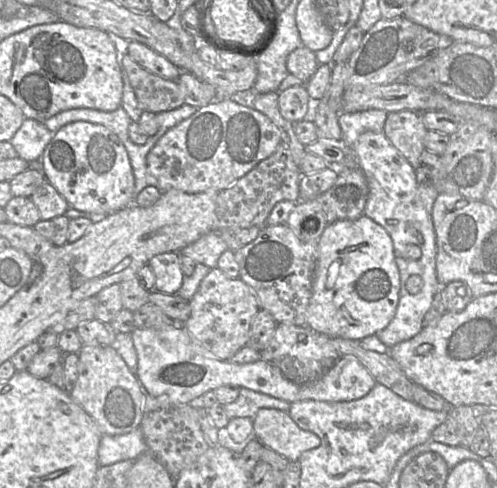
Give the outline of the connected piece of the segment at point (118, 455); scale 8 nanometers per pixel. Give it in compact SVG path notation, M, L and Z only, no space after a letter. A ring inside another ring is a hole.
M141 427L126 434L104 434L99 447L99 465L137 459L149 452Z

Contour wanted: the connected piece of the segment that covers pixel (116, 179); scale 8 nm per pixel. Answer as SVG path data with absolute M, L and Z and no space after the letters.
M86 121L69 123L53 133L41 157L42 173L70 207L89 214L92 222L135 204L135 178L126 148L109 128Z

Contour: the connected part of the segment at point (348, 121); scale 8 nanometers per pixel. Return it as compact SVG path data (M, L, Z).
M366 110L355 113L341 113L339 125L342 130L342 144L346 149L346 163L337 166L339 173L343 169L359 168L356 158L352 154L352 146L364 132L384 132L388 112L384 110Z

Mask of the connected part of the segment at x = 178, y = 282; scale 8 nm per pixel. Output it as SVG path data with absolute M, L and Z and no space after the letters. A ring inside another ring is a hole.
M179 253L158 254L147 265L156 277L155 291L168 295L177 294L185 278L180 267Z

